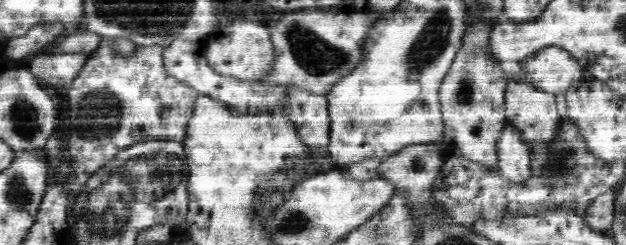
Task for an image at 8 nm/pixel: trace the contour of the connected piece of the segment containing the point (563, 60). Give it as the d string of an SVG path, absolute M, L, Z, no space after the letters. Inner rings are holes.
M557 46L539 49L533 56L528 56L525 60L520 61L520 65L520 72L514 74L504 73L505 80L527 82L533 87L550 94L565 94L565 91L581 79L583 72L575 57L571 56L566 49Z

